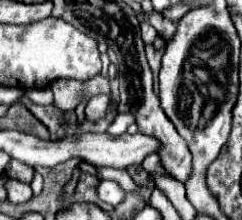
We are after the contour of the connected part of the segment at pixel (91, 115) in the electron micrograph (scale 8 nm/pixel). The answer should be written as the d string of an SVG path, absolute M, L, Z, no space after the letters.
M95 95L89 99L87 107L85 107L85 113L87 113L87 119L89 121L97 121L97 119L103 119L105 113L107 113L107 107L109 107L109 99L105 95Z

